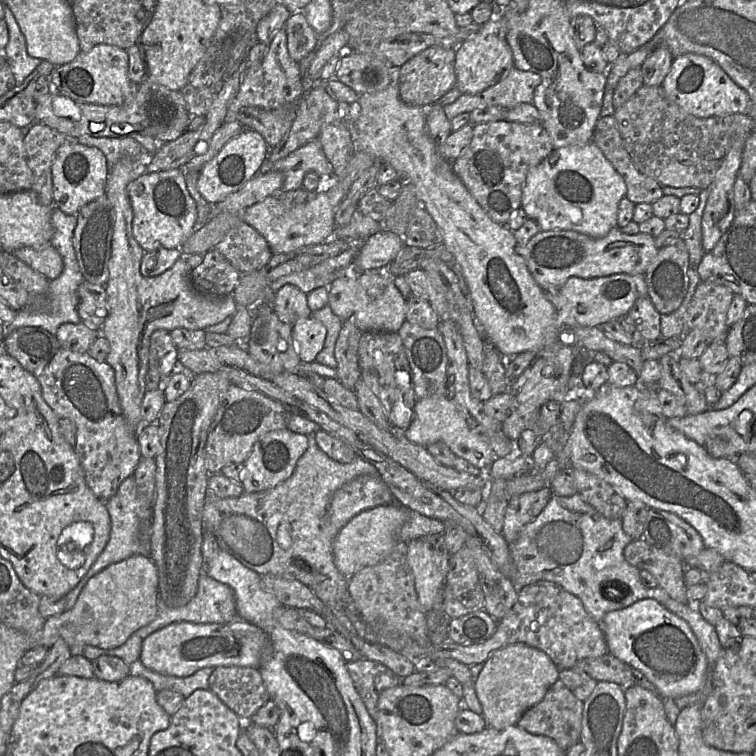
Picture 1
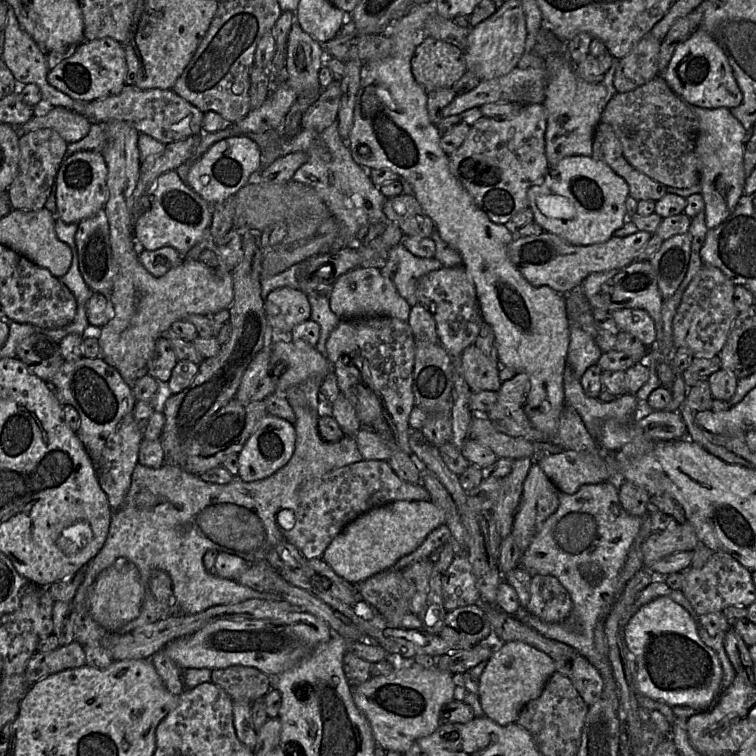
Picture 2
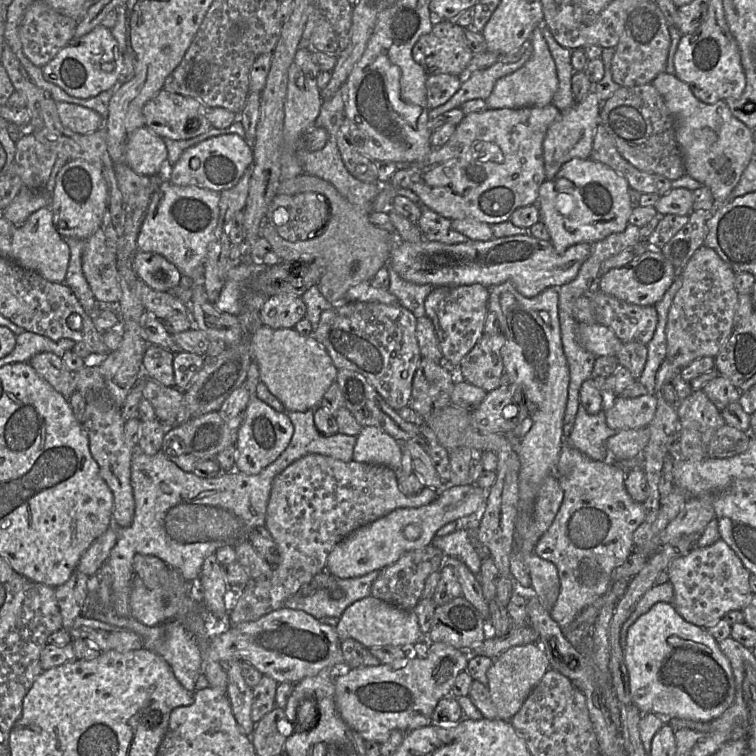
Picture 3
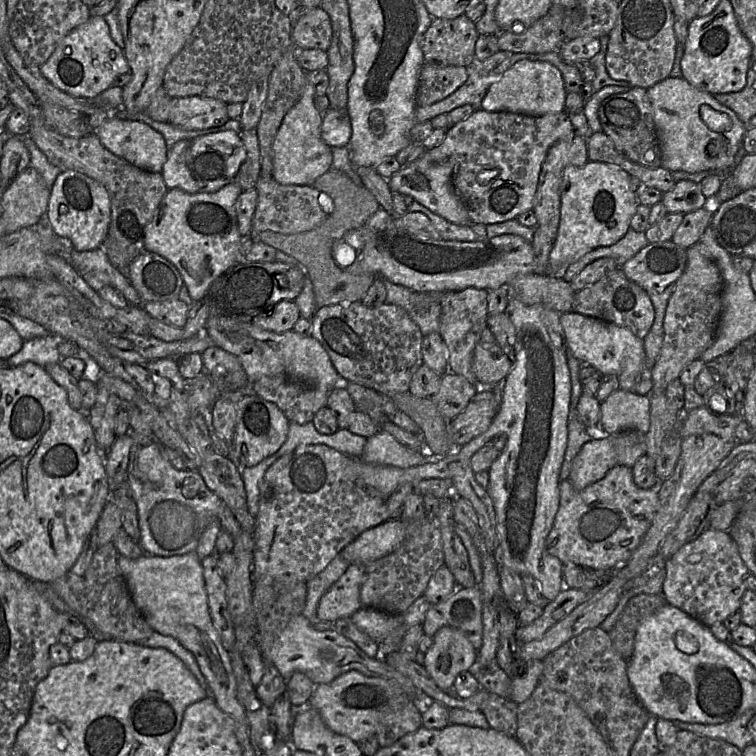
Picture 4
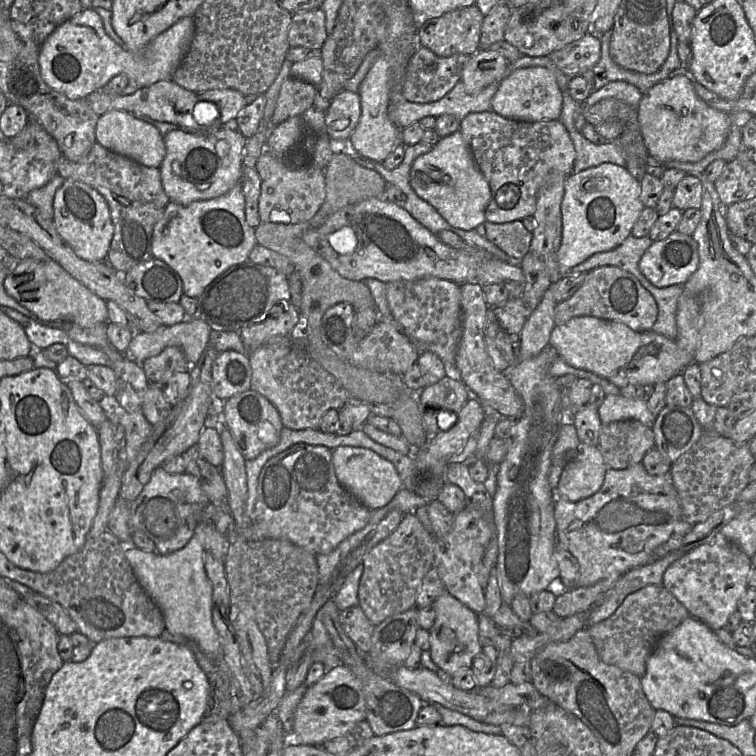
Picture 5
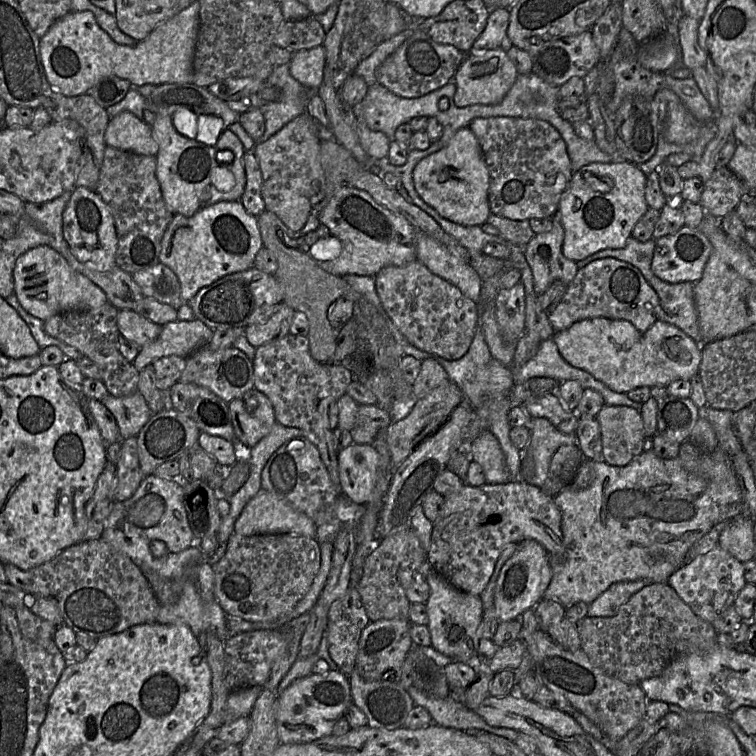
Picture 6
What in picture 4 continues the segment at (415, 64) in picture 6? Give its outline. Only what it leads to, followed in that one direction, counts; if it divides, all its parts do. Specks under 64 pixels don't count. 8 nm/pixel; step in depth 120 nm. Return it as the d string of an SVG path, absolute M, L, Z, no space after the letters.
M425 63L418 80L416 92L417 106L430 106L447 98L462 86L467 78L467 67L444 67Z

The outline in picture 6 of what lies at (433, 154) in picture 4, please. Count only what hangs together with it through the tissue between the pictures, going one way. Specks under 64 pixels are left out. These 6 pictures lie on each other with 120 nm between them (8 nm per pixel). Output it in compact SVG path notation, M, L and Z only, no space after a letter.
M476 118L469 129L477 137L489 170L492 214L511 220L552 218L571 178L567 145L550 123L534 118Z

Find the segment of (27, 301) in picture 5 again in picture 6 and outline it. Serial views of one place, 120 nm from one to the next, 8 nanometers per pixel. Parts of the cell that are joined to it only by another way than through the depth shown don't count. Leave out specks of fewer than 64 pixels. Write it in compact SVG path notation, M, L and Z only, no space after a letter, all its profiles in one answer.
M37 246L21 255L13 270L13 280L14 294L21 307L42 321L64 311L93 310L108 303L102 289L71 268L61 254L48 246Z

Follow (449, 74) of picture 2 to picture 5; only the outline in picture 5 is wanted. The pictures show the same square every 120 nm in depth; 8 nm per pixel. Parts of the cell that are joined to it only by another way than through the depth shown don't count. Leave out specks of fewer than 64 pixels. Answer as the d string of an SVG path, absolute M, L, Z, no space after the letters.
M473 4L446 12L438 18L427 19L418 29L419 43L439 57L449 57L454 54L472 56L479 50L484 17L477 5Z

